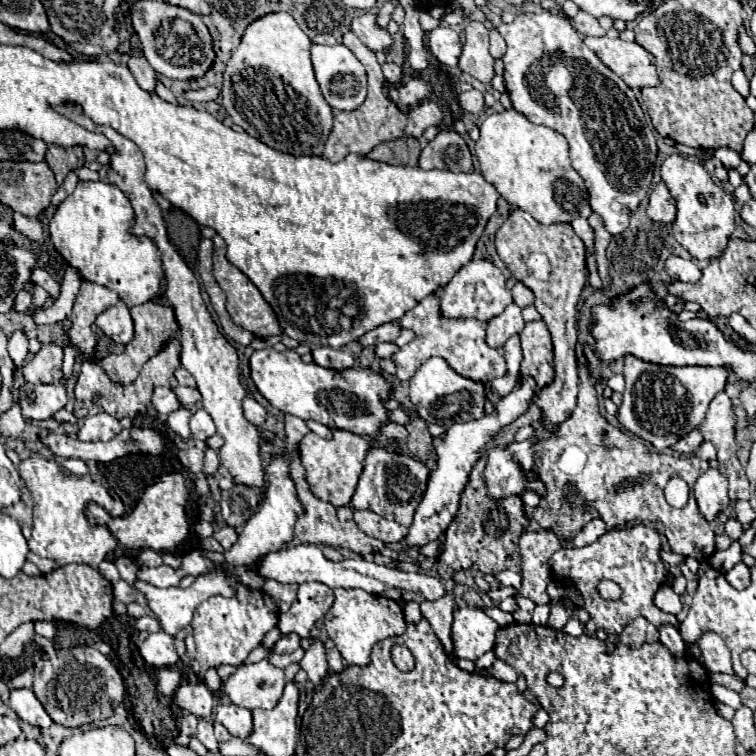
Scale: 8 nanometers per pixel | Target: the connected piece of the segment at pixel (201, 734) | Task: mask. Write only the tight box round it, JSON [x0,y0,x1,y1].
[196,720,218,752]

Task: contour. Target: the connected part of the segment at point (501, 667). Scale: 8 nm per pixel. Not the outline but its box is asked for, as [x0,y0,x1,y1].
[492,660,518,682]

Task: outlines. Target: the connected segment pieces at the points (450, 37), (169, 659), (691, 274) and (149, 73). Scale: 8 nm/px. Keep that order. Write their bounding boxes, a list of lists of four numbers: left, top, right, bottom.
[[428,26,462,66],[140,630,178,668],[664,256,702,282],[128,56,158,94]]

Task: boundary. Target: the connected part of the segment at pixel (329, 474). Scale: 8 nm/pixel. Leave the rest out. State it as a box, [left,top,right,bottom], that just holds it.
[298,428,370,508]

